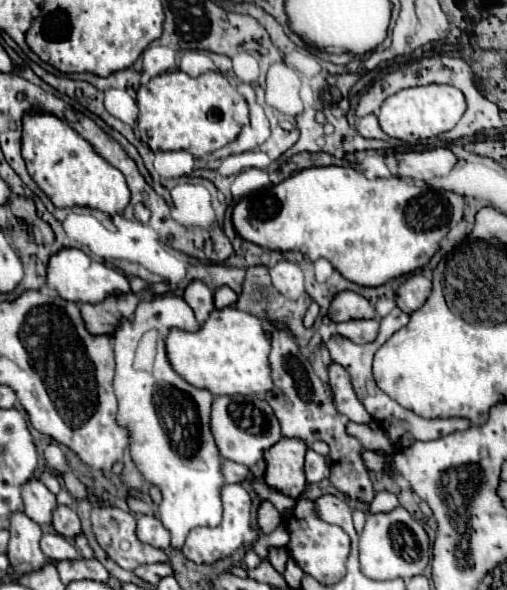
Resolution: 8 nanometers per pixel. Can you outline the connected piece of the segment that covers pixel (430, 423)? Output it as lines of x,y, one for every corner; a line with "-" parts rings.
394,308
388,316
384,316
384,318
380,320
378,338
376,338
374,342
370,342
370,344
354,344
352,340
348,340
348,338
344,338
344,336
340,336
340,334
332,336
332,338
326,342
326,348
328,348
328,352
330,352
330,358
332,358
336,364
340,364
340,366
350,374
350,380
352,380
352,386
354,386
354,392
356,392
358,400
364,404
364,408
368,410
368,414
378,422
378,426
390,436
390,440
392,440
398,448
406,448
406,446
410,446
410,444
416,442
416,440
438,440
438,438
442,438
442,436
446,436
446,434
452,434
452,432
458,432
458,430
466,430
466,428
470,426
470,422
468,422
468,420
462,420
462,418
448,418
448,420
438,420
438,418
436,418
436,420
428,420
428,418
422,418
422,416
414,414
412,410
400,406
396,400
392,400
388,394
384,394
384,392
376,386
376,382
374,382
374,378
372,378
372,356
374,356
374,352
376,352
396,330
400,330
402,326
408,324
408,318
410,318
410,316
404,314
400,308

